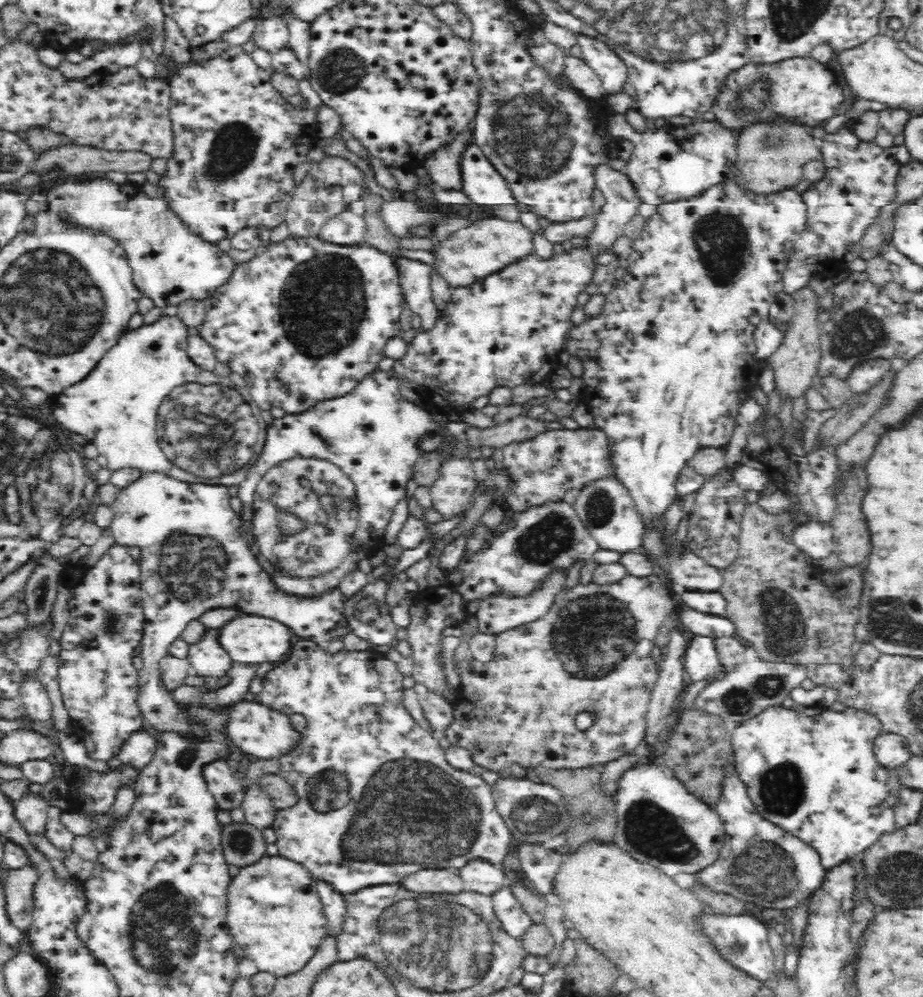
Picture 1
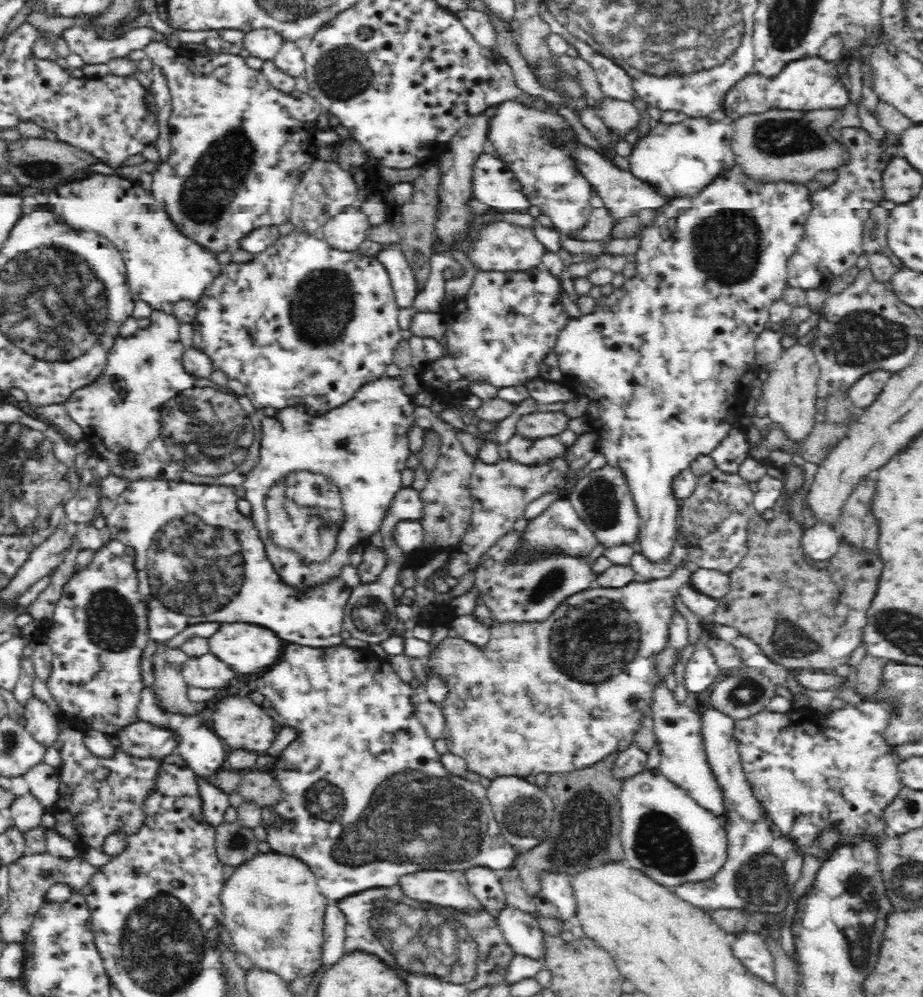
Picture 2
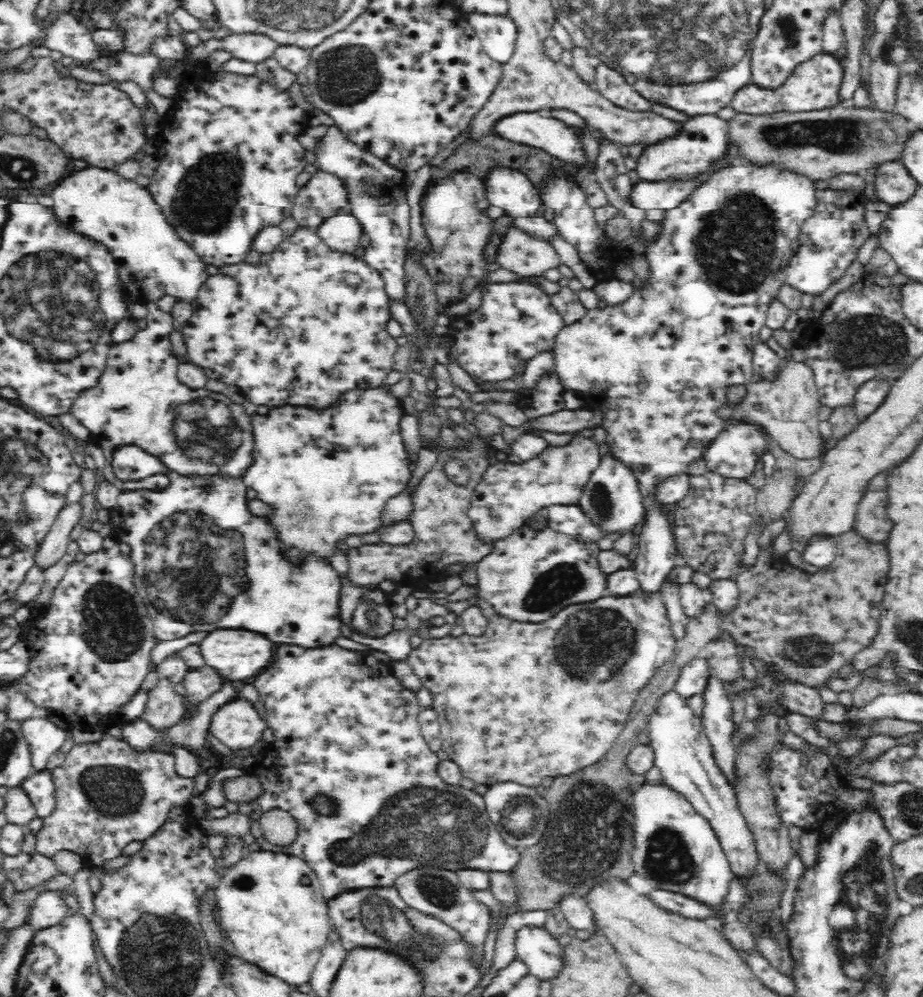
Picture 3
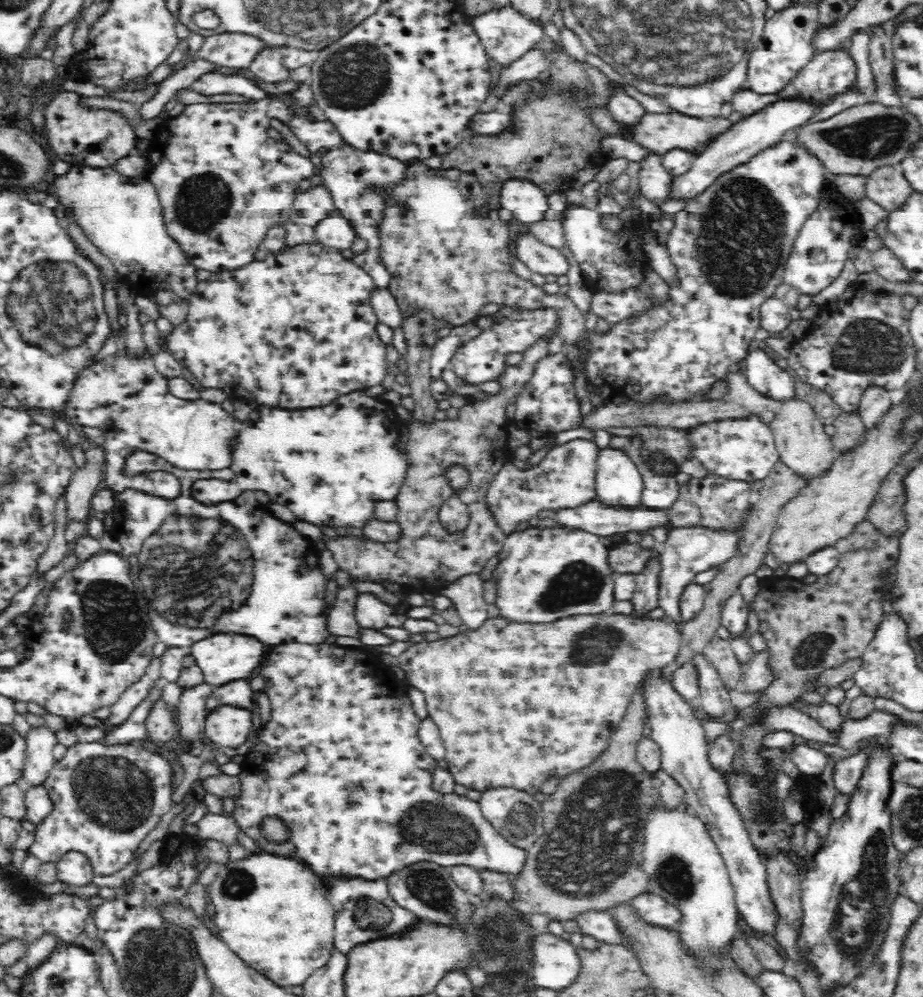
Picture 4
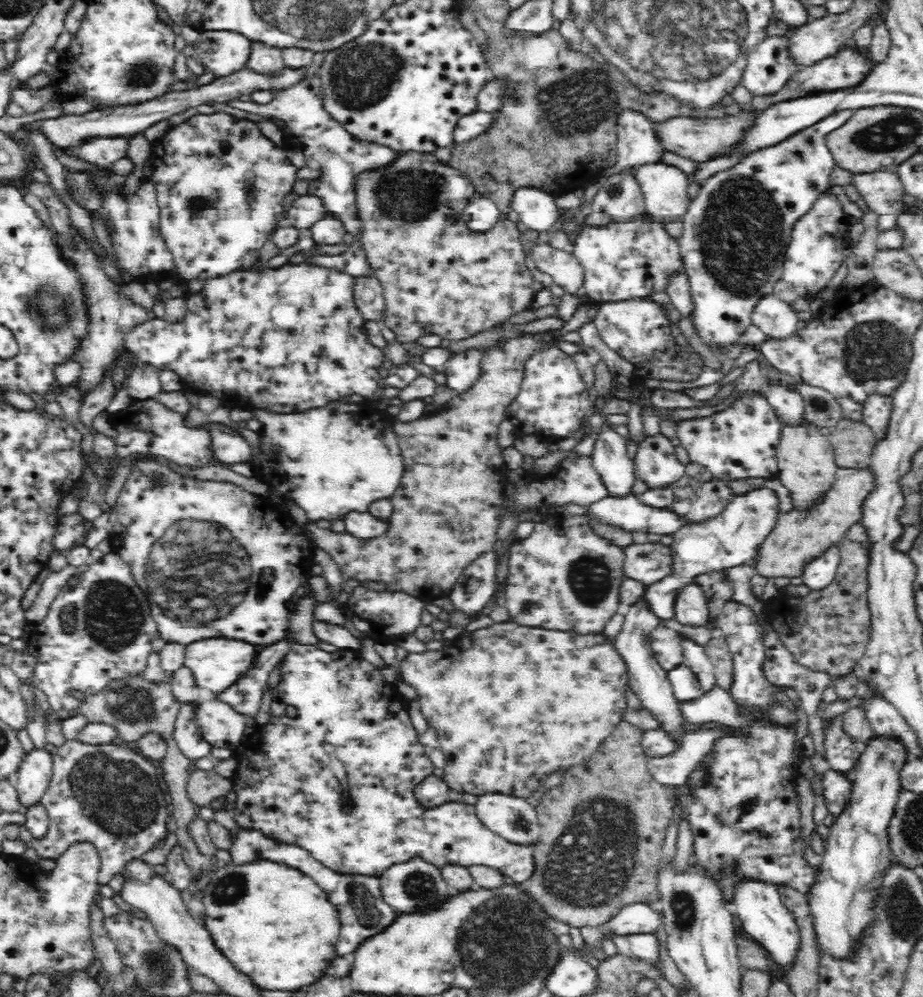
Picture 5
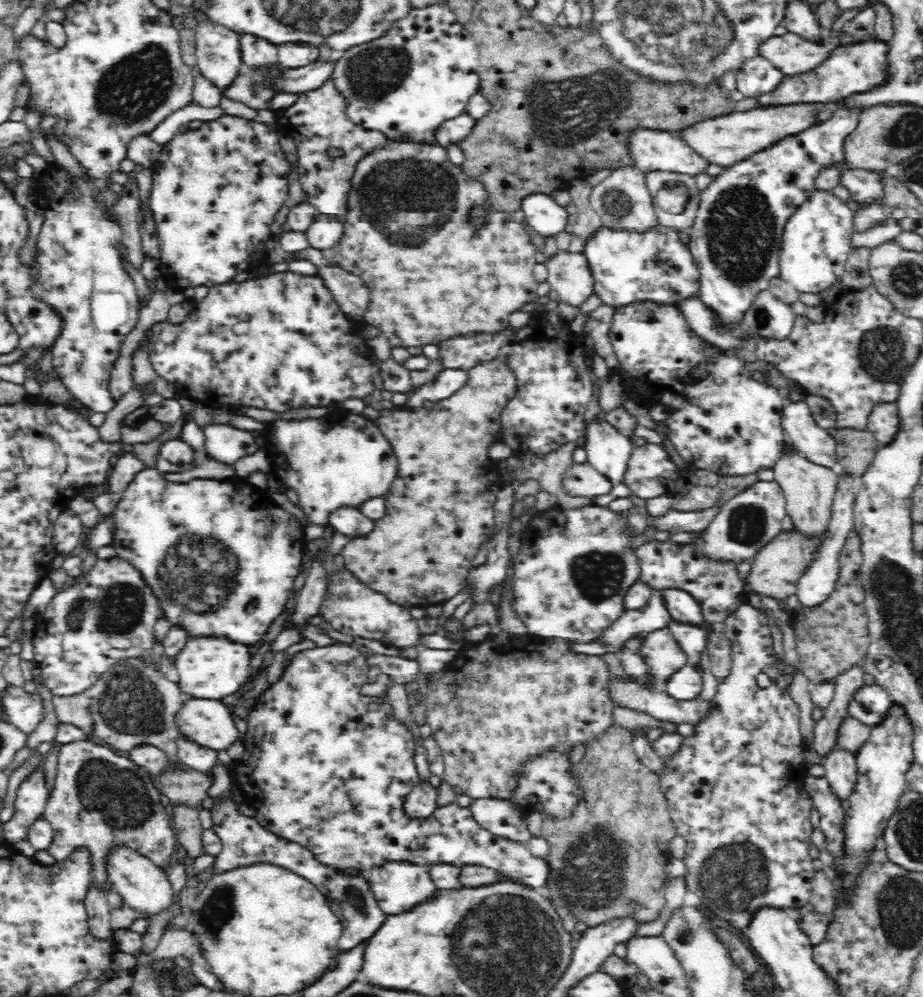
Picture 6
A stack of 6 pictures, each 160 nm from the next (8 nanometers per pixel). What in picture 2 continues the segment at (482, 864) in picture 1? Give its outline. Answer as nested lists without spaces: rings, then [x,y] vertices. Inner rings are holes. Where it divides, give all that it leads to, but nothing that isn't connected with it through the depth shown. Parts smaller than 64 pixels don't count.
[[[478,866],[464,872],[470,892],[497,918],[497,912],[506,904],[502,880],[494,869]]]

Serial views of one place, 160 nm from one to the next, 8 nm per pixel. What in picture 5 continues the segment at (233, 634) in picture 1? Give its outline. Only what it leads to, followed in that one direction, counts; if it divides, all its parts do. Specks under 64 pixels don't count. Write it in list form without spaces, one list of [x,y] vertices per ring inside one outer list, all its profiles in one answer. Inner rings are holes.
[[[214,638],[214,640],[198,640],[190,646],[186,646],[186,666],[192,668],[196,674],[196,683],[204,688],[210,688],[214,692],[226,690],[230,684],[234,684],[246,670],[252,668],[256,660],[256,646],[248,644],[244,640],[226,640],[226,638]]]

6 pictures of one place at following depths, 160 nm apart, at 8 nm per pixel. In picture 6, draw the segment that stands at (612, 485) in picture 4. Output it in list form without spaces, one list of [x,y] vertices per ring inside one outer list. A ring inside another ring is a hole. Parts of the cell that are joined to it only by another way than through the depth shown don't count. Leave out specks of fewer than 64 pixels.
[[[598,417],[585,426],[584,436],[587,439],[583,449],[591,466],[613,485],[624,483],[634,448],[631,438]]]

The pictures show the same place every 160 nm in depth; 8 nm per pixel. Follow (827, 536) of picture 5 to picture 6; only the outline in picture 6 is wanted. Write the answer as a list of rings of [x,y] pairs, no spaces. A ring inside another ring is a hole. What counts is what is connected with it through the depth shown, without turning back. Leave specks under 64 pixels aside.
[[[796,528],[780,531],[751,560],[751,570],[745,580],[747,589],[760,594],[760,596],[786,600],[796,592],[799,578],[812,564],[818,549],[826,538],[826,533],[827,530],[819,535],[806,535]]]

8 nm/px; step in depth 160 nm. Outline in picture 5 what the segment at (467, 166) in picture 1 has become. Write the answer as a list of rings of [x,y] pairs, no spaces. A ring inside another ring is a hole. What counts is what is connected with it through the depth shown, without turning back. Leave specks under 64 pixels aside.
[[[526,186],[514,189],[510,209],[518,213],[524,226],[541,233],[548,232],[561,216],[554,203],[554,195]]]

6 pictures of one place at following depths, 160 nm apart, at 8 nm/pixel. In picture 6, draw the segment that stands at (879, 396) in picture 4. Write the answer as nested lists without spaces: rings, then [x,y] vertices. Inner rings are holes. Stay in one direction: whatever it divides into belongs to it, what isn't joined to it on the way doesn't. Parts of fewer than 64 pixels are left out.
[[[878,401],[867,418],[867,429],[873,432],[879,445],[888,444],[898,428],[898,411],[895,402]]]

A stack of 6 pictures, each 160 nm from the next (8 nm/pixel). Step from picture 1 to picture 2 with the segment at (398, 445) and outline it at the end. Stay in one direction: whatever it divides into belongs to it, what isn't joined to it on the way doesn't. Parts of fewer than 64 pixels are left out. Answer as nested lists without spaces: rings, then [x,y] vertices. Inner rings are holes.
[[[379,376],[373,381],[363,383],[354,395],[352,400],[348,400],[344,406],[332,408],[324,412],[322,416],[316,416],[312,420],[304,420],[302,412],[296,412],[296,408],[286,408],[280,412],[280,418],[264,418],[262,420],[262,448],[260,448],[260,462],[252,468],[252,472],[246,476],[242,488],[244,488],[244,498],[250,502],[250,520],[258,532],[258,538],[264,542],[264,552],[266,558],[272,562],[276,574],[286,582],[288,586],[294,586],[296,590],[310,590],[314,586],[322,586],[334,578],[340,577],[342,568],[350,565],[350,552],[354,546],[369,543],[368,539],[374,532],[380,531],[382,522],[386,518],[396,498],[398,492],[403,488],[401,483],[402,471],[407,469],[406,462],[411,455],[410,443],[408,442],[408,432],[414,428],[414,397],[402,391],[402,381],[396,377]],[[298,468],[310,468],[314,472],[328,474],[342,490],[342,500],[346,506],[348,514],[341,524],[341,528],[336,536],[336,547],[324,562],[319,562],[316,566],[300,566],[298,558],[290,550],[278,550],[270,544],[268,540],[268,530],[266,530],[266,510],[264,510],[264,496],[268,488],[274,484],[274,480],[288,472],[288,470],[298,470]]]

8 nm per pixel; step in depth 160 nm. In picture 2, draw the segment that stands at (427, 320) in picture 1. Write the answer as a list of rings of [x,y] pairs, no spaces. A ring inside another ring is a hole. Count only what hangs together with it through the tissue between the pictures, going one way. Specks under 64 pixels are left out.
[[[388,244],[376,256],[385,265],[388,271],[394,296],[401,308],[412,307],[418,292],[418,281],[414,270],[398,244]]]

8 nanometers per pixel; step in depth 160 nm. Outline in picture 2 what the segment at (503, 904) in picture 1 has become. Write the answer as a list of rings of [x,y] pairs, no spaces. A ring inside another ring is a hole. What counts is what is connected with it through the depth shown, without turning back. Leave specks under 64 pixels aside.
[[[506,904],[497,912],[499,924],[506,942],[516,954],[542,959],[546,954],[543,931],[538,919],[531,913]]]

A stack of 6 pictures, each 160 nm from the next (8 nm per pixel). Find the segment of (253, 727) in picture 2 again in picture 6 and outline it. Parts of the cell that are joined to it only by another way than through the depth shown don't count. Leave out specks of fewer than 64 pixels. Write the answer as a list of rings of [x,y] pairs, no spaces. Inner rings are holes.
[[[190,698],[184,701],[184,706],[186,708],[177,716],[182,735],[216,752],[226,751],[238,740],[240,732],[232,712],[221,700]]]

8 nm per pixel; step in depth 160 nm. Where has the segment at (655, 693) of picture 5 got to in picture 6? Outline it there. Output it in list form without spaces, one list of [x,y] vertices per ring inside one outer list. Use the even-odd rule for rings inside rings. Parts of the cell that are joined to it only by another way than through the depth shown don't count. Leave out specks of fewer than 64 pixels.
[[[642,633],[632,635],[614,653],[620,658],[619,661],[624,667],[625,675],[632,680],[632,683],[650,688],[650,691],[660,690],[662,687],[655,684],[655,678],[651,674],[649,664],[640,650],[644,644],[645,635]]]

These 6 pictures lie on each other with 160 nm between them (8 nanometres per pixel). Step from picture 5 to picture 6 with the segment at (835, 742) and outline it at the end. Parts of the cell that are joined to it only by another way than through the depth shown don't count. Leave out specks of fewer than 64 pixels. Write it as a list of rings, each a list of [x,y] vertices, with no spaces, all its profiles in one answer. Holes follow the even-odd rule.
[[[836,745],[829,753],[820,756],[819,763],[825,768],[825,777],[832,791],[846,801],[857,779],[856,755]]]

